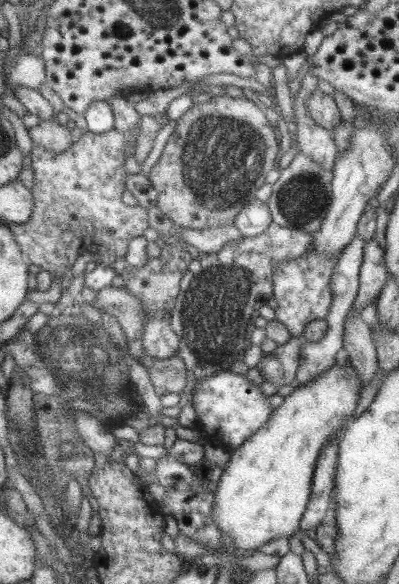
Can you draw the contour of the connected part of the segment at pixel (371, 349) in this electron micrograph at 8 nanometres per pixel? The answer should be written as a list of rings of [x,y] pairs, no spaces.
[[[359,313],[347,315],[344,324],[342,352],[348,357],[349,365],[355,370],[360,385],[367,385],[378,369],[376,347],[370,326],[363,322]]]

